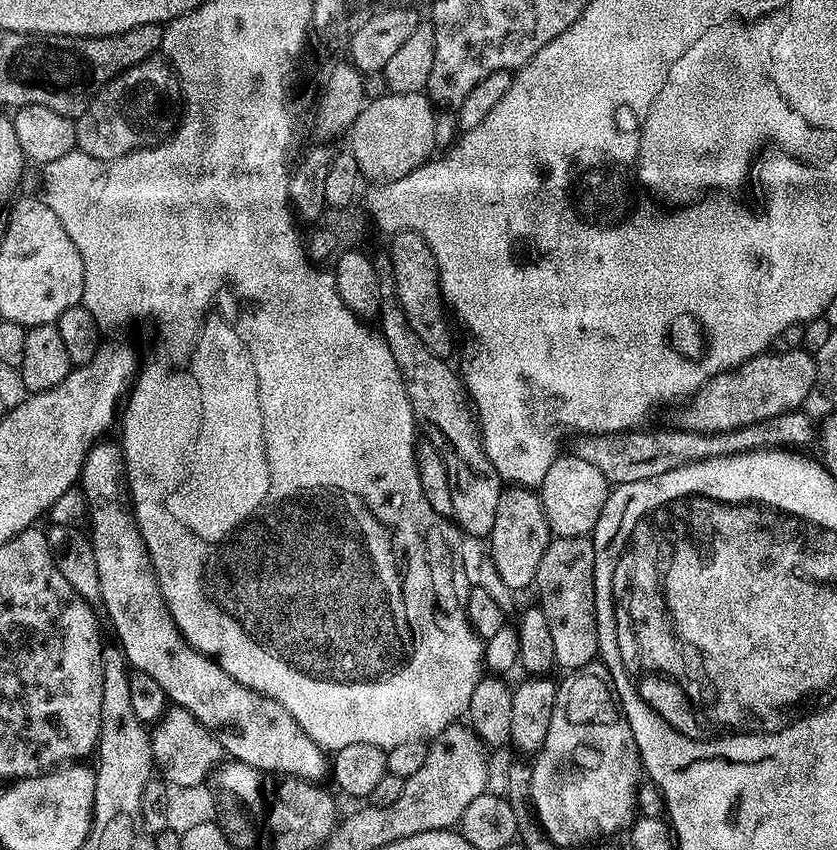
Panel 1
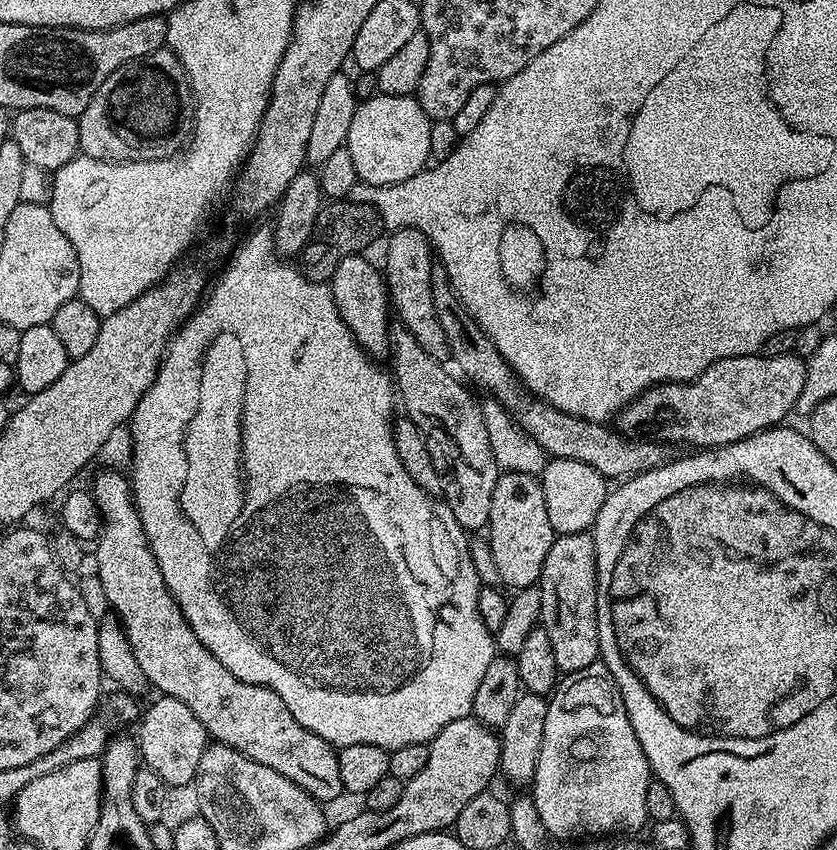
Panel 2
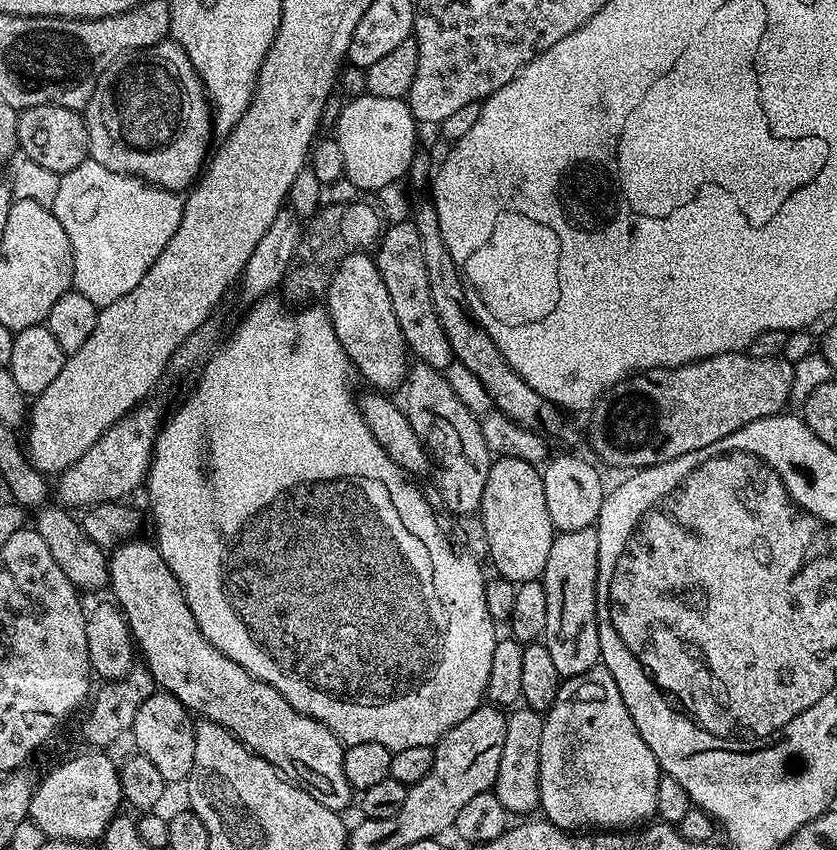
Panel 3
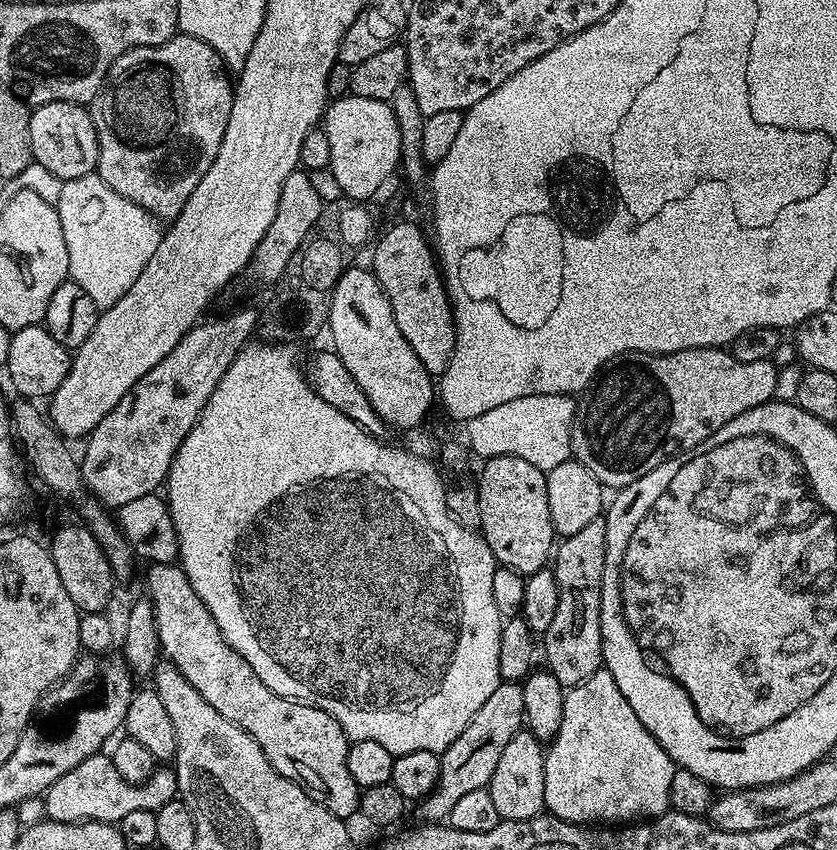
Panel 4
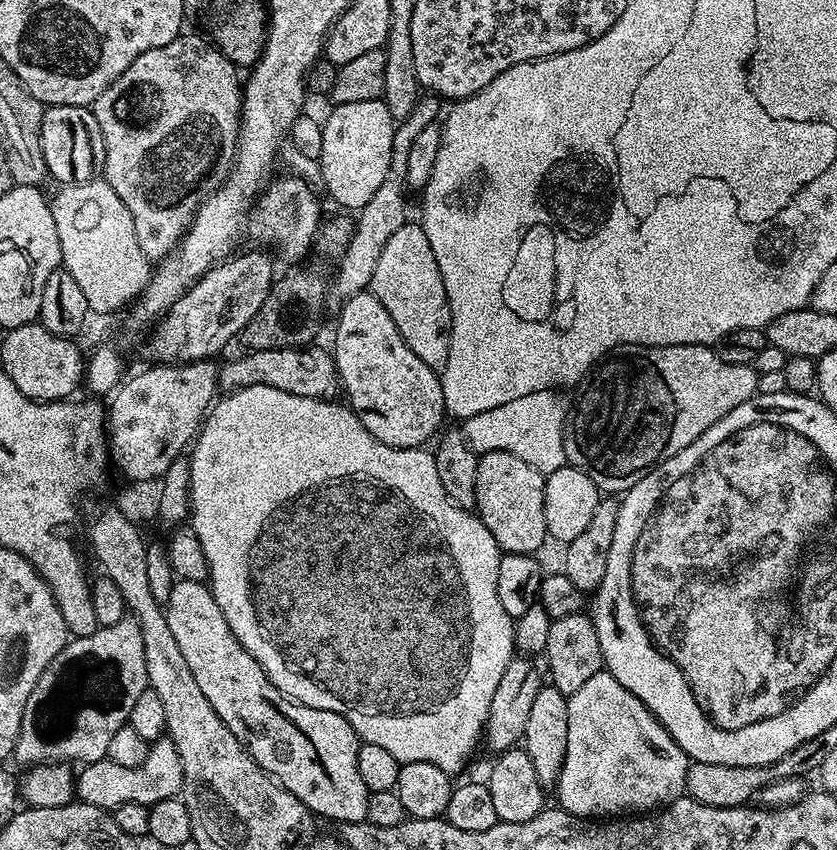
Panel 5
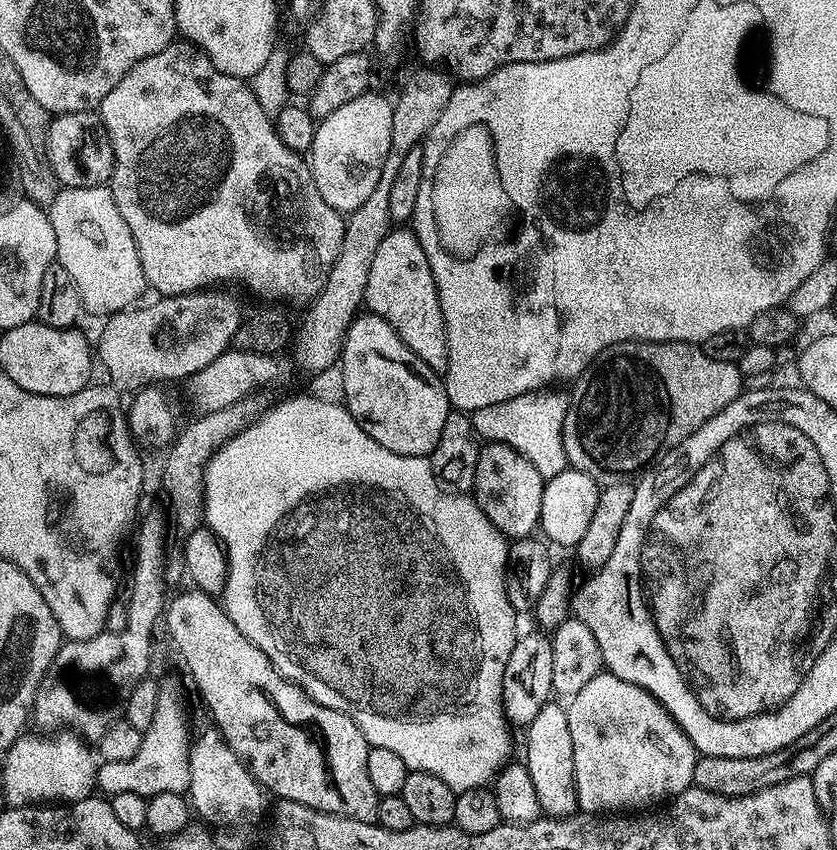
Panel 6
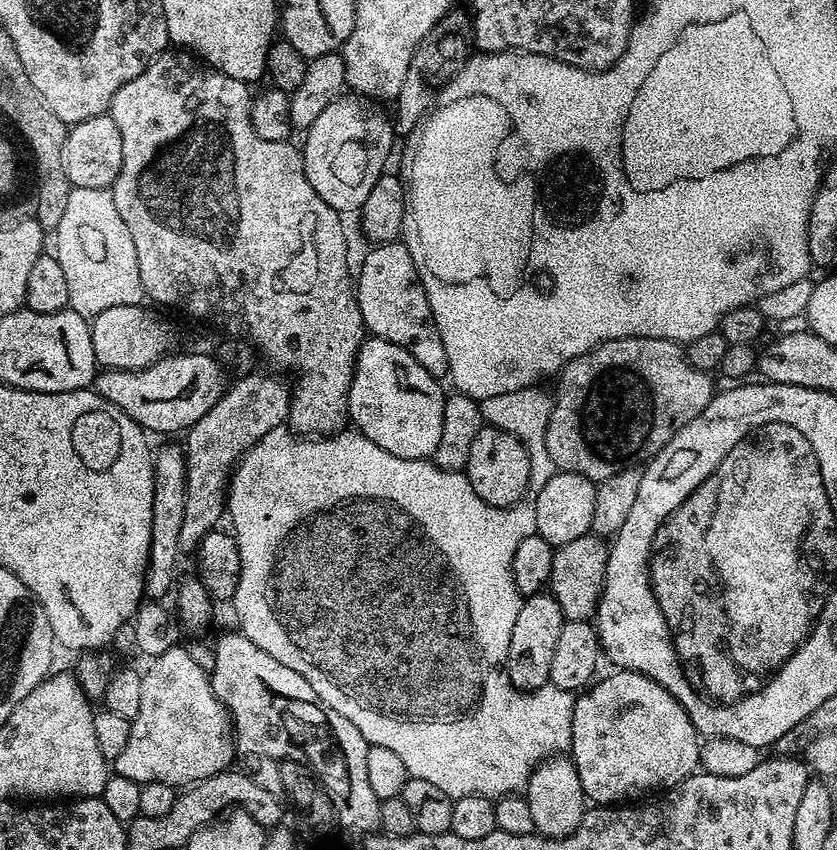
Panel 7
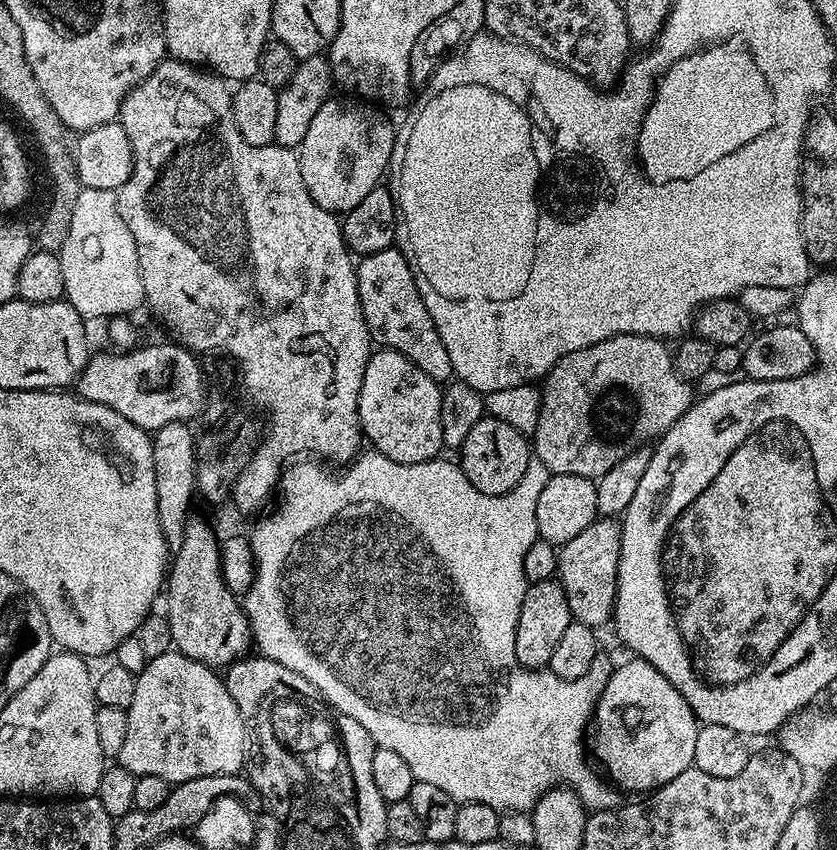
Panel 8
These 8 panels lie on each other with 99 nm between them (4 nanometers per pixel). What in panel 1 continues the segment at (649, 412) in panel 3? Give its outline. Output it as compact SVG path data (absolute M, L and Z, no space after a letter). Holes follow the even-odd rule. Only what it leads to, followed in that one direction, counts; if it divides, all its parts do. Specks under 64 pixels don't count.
M807 350L755 356L731 372L723 372L708 380L691 397L687 405L687 427L698 432L725 432L797 411L814 384L815 368L815 355Z

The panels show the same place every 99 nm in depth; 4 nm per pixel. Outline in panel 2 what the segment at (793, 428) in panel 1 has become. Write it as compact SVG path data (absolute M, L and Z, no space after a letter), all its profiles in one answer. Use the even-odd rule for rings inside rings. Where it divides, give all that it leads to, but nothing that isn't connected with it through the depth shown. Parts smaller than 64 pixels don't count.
M439 262L433 263L430 286L434 298L434 314L438 314L438 322L442 322L451 363L456 363L464 371L463 379L469 385L477 384L478 387L485 388L492 395L489 397L495 403L501 404L509 416L524 432L534 438L534 442L538 442L549 457L586 462L586 466L594 466L605 478L613 478L612 476L631 478L665 463L663 443L626 436L613 430L607 423L571 416L541 400L539 396L532 395L525 388L524 381L508 365L506 358L502 358L498 346L494 346L486 330L482 330L482 326L472 317L470 310L466 310L462 298L458 298L450 282L444 265Z

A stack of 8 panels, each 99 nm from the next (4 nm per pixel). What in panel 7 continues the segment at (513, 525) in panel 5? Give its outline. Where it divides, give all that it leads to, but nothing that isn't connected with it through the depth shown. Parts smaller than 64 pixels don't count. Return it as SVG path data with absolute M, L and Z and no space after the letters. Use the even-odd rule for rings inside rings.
M485 426L470 446L466 475L474 494L478 494L482 502L495 508L510 508L521 503L525 499L524 491L529 491L532 482L526 446L506 430Z

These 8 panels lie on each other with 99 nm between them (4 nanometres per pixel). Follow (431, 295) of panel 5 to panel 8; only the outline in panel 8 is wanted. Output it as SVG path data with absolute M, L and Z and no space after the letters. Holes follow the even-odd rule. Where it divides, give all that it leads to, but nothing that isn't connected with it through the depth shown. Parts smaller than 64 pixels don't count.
M399 247L378 250L363 257L356 264L356 285L368 333L381 349L402 354L431 380L448 382L453 379L450 354L446 354L446 346L442 346L442 338L438 338L434 318L430 318L426 302L422 302L408 257Z

